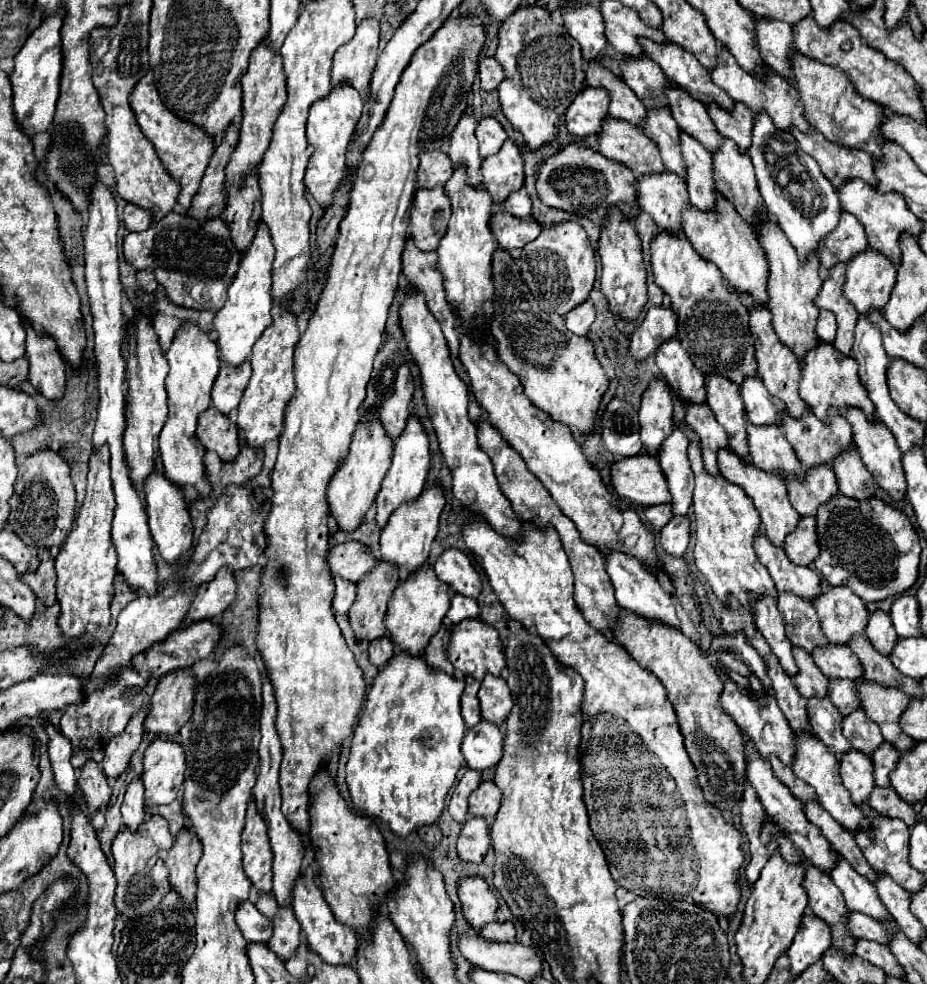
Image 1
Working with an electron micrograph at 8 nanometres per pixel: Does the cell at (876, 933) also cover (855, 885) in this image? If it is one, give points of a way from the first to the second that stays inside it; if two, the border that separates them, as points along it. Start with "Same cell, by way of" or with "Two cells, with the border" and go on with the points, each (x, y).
Two cells, with the border (848, 911), (862, 912), (863, 914), (867, 914), (867, 916), (871, 916), (871, 918), (874, 918), (876, 921), (878, 921)

